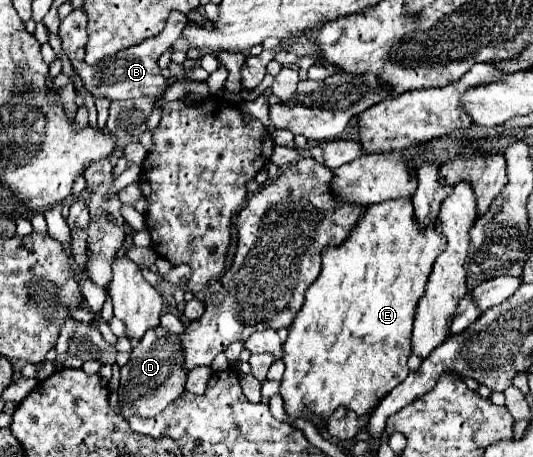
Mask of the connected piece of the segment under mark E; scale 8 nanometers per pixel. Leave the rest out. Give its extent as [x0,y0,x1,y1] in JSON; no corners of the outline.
[280,198,446,420]

